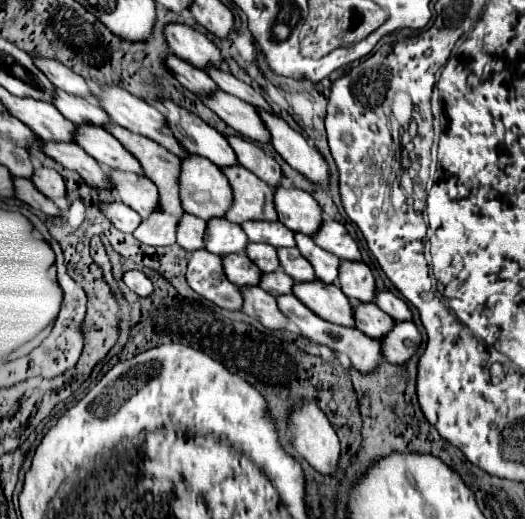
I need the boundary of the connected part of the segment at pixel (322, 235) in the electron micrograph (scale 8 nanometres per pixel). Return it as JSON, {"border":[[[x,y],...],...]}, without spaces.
{"border":[[[322,220],[320,228],[312,234],[312,240],[320,248],[336,254],[340,260],[360,260],[356,242],[348,234],[348,230],[336,220]]]}

